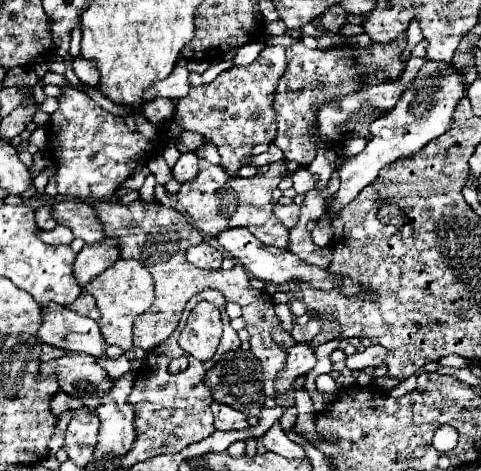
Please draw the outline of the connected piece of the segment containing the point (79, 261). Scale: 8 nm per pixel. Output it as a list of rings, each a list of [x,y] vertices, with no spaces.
[[[106,236],[102,242],[84,246],[80,250],[80,254],[74,262],[74,274],[80,280],[80,284],[86,286],[88,280],[98,276],[106,268],[110,268],[118,258],[120,258],[118,240],[112,236]]]

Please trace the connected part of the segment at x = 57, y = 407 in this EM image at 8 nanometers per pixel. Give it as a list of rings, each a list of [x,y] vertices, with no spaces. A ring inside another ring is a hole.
[[[58,390],[58,392],[54,394],[52,402],[50,402],[50,410],[52,410],[54,416],[60,416],[60,414],[66,412],[66,410],[76,410],[76,408],[80,408],[80,406],[84,406],[84,404],[78,404],[76,398],[68,396],[68,394],[62,392],[62,390]]]

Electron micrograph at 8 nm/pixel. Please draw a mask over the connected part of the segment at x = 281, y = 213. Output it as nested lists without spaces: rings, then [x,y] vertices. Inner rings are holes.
[[[276,204],[276,206],[274,206],[274,214],[276,214],[276,218],[290,230],[290,228],[294,228],[296,222],[298,222],[300,206],[296,206],[296,204],[290,204],[290,206]]]

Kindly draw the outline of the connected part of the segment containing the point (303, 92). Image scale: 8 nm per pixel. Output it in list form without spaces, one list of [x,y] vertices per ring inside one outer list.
[[[402,32],[400,36],[396,36],[396,40],[392,40],[388,44],[374,44],[372,42],[368,48],[358,48],[358,46],[352,46],[352,44],[340,44],[340,46],[326,48],[326,50],[310,50],[300,40],[294,46],[290,46],[286,50],[288,72],[282,76],[282,80],[278,84],[278,92],[276,92],[278,132],[276,132],[274,144],[284,152],[284,158],[294,160],[300,166],[308,166],[318,154],[316,140],[314,140],[318,136],[318,130],[314,134],[310,134],[310,128],[318,128],[318,110],[324,104],[340,100],[346,94],[352,94],[352,92],[364,90],[368,86],[376,86],[376,84],[400,78],[404,74],[404,68],[406,68],[406,62],[402,62],[404,50],[406,50],[406,32]]]

